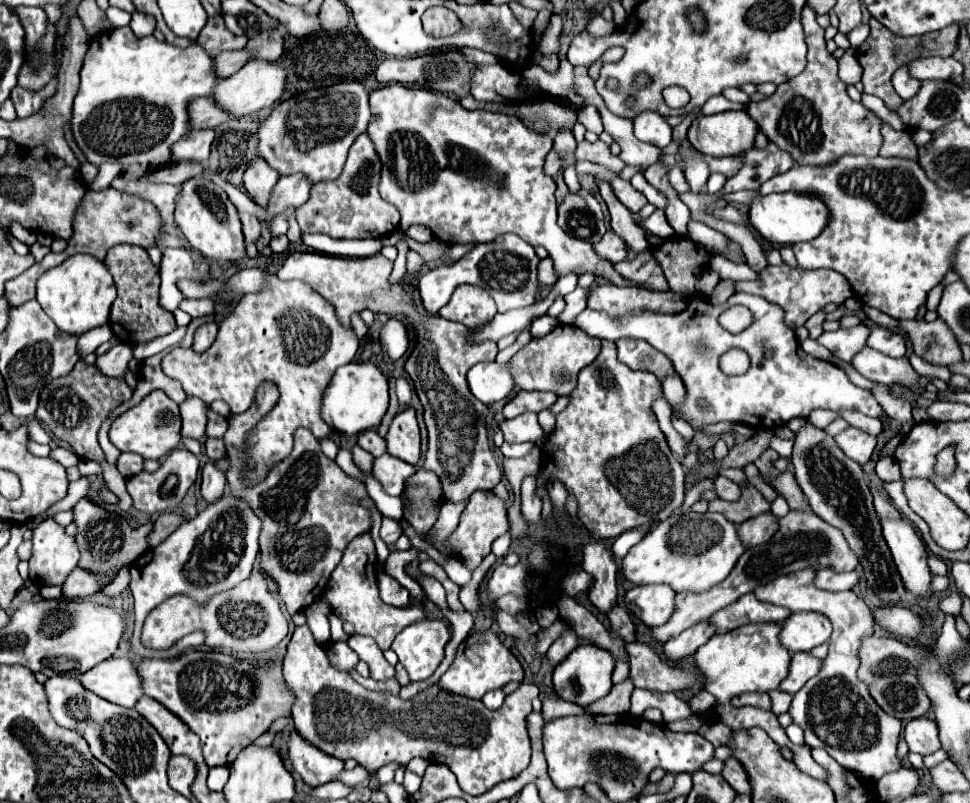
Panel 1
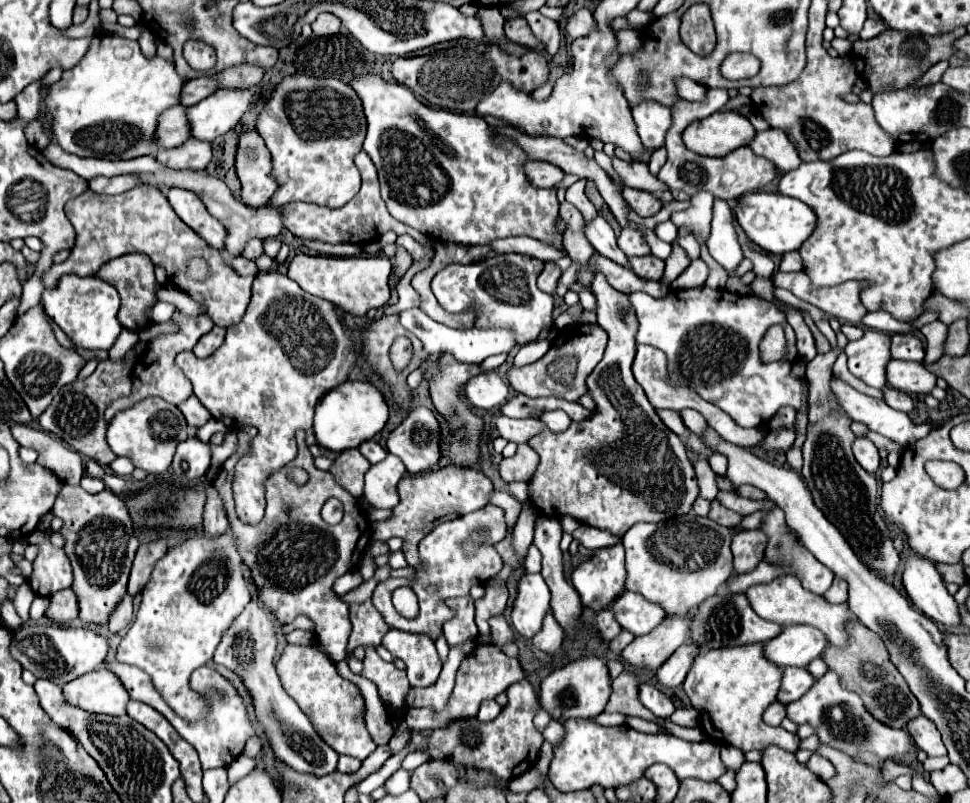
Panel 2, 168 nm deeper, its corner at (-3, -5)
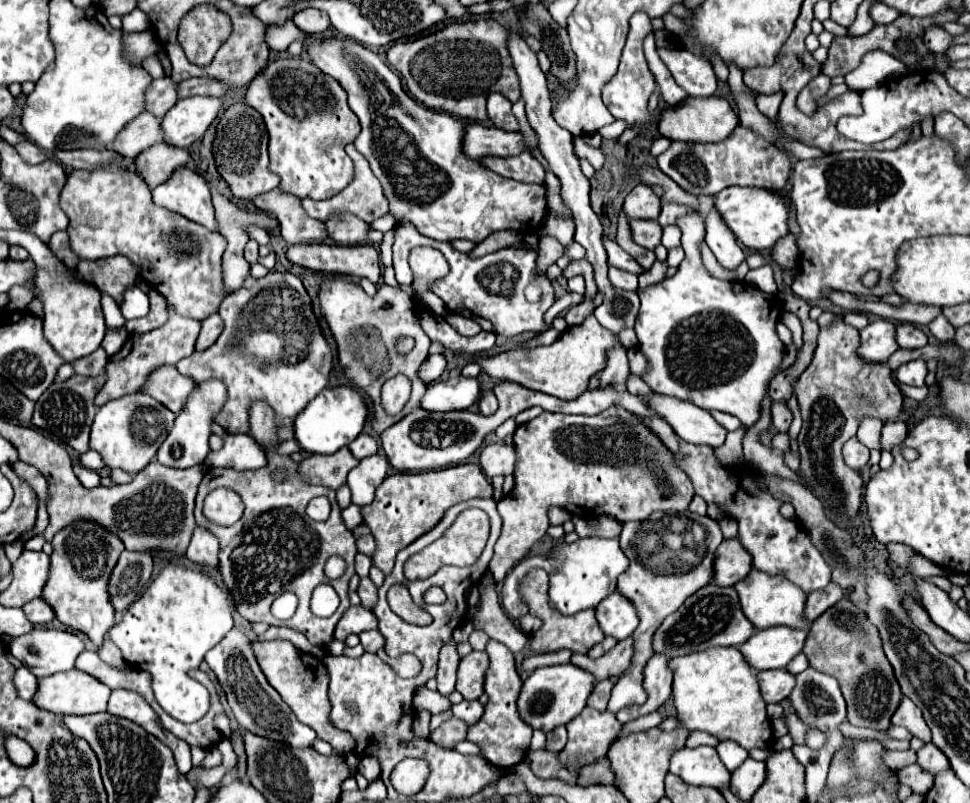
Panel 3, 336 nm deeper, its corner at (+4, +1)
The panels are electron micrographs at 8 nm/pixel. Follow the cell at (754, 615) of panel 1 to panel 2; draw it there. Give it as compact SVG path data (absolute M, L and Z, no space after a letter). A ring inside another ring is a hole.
M714 594L706 602L700 604L696 616L694 616L694 626L692 626L692 636L690 642L700 644L700 652L708 652L712 648L724 648L724 646L740 646L740 644L750 644L750 642L768 642L770 638L778 636L782 632L780 624L766 622L762 620L752 608L750 602L744 594Z

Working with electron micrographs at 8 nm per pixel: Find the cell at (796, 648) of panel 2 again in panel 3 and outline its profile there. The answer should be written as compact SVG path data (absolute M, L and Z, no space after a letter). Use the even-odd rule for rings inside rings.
M775 626L753 634L747 642L743 642L743 646L739 646L739 652L755 670L785 668L785 664L801 652L805 636L805 630Z

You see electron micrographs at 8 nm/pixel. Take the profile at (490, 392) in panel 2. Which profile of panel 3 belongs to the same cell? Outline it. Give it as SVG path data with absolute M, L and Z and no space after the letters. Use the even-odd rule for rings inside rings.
M449 378L427 386L419 408L427 412L451 412L473 406L481 396L481 384L477 378Z

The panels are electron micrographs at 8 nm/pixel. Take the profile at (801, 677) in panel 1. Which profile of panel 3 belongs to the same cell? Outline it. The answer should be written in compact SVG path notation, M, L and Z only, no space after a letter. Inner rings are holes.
M765 670L757 674L757 682L763 700L767 704L779 704L781 700L789 698L795 686L795 676L789 674L787 670Z

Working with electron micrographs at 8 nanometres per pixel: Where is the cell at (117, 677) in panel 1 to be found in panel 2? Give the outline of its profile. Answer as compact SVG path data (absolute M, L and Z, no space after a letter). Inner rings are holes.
M106 666L68 682L62 690L70 704L96 714L124 716L130 700L130 694L126 694L118 676L114 676Z

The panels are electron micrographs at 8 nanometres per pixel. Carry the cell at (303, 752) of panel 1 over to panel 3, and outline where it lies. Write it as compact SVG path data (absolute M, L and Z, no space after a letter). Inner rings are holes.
M233 628L213 650L209 650L205 662L215 672L219 686L227 696L227 704L233 710L241 728L263 738L275 738L287 742L297 748L313 746L313 740L317 738L315 730L311 730L307 724L301 724L291 712L291 708L281 700L279 692L269 686L265 674L259 670L259 664L253 656L251 642L239 628Z

